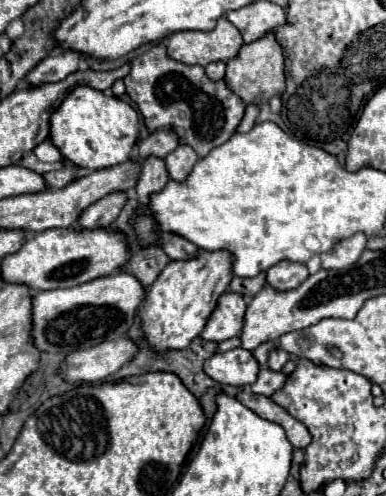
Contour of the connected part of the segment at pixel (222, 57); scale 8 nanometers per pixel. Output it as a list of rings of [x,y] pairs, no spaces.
[[[220,17],[212,31],[178,31],[168,37],[168,55],[186,65],[208,65],[212,61],[230,61],[238,55],[244,39],[240,31]]]

